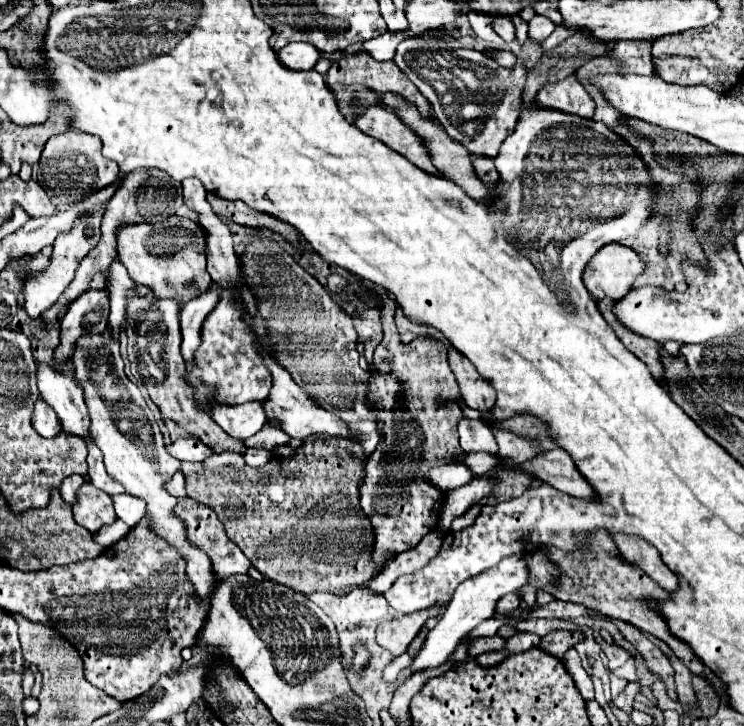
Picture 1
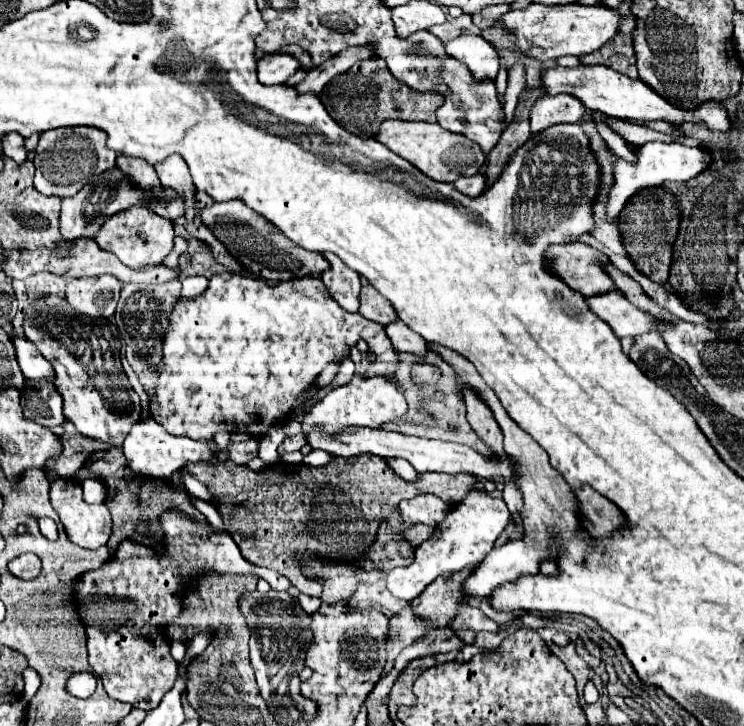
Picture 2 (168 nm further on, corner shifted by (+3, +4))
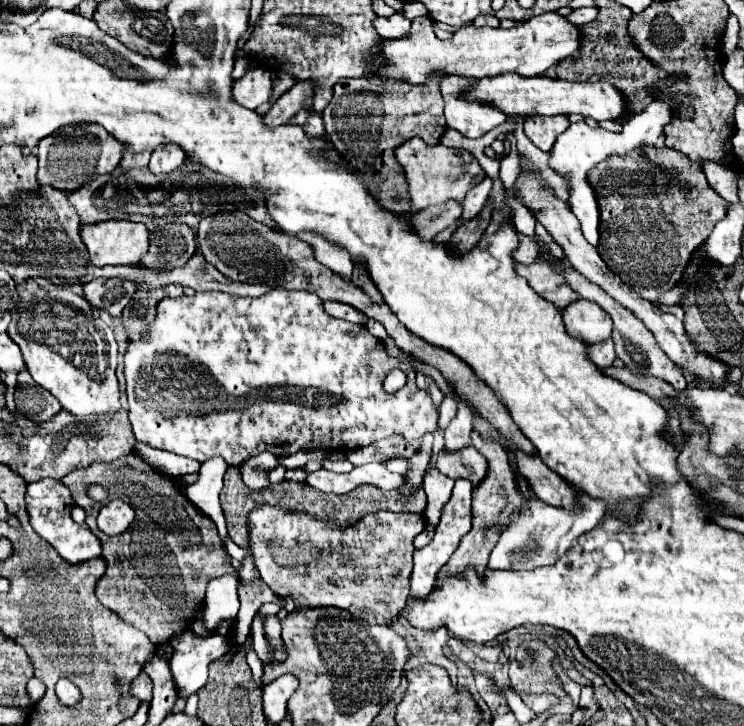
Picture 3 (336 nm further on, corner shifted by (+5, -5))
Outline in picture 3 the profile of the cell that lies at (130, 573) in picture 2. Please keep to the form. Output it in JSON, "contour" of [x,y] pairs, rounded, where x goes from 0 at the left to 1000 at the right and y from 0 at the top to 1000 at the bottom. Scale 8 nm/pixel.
{"contour":[[[187,930],[179,941],[176,941],[176,957],[187,960],[190,966],[203,966],[203,935],[198,935],[198,930]]]}

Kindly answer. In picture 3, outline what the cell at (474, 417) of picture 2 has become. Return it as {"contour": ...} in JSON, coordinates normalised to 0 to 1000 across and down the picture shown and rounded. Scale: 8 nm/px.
{"contour":[[[638,594],[633,599],[636,599],[636,613],[641,616],[641,621],[655,629],[660,654],[655,654],[649,668],[644,668],[644,676],[636,676],[636,729],[630,731],[630,737],[625,737],[620,742],[614,759],[603,770],[603,775],[590,787],[587,803],[595,803],[595,798],[601,798],[612,787],[622,787],[628,781],[638,781],[641,787],[649,787],[655,781],[657,762],[673,737],[673,731],[668,731],[668,729],[676,729],[684,720],[690,704],[695,704],[698,693],[703,690],[703,679],[695,671],[695,660],[692,660],[695,654],[684,638],[681,621],[676,621],[676,616],[671,616],[671,610],[649,610],[649,605],[644,605],[644,599],[638,599]]]}

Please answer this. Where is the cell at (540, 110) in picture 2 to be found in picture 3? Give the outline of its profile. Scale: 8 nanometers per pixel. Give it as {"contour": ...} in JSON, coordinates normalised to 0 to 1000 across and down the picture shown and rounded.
{"contour":[[[746,158],[746,161],[711,161],[703,172],[706,186],[714,191],[719,202],[727,208],[741,208],[746,197],[746,186],[754,186],[765,175],[762,161]]]}

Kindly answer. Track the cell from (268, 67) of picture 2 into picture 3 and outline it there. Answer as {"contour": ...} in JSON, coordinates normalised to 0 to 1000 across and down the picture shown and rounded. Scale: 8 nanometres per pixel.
{"contour":[[[348,92],[343,98],[329,101],[321,112],[313,114],[310,128],[316,142],[321,142],[324,147],[345,150],[364,134],[364,98]]]}

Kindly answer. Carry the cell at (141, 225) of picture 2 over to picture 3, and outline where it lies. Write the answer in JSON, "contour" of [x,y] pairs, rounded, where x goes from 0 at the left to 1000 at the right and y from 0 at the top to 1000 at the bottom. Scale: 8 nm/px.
{"contour":[[[163,302],[109,310],[109,329],[128,368],[184,362],[198,348],[198,321],[200,318],[192,307]]]}

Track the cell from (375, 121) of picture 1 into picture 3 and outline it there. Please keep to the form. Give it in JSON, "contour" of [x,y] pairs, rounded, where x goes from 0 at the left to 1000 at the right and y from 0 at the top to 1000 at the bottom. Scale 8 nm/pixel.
{"contour":[[[550,191],[547,197],[542,197],[542,202],[534,202],[531,216],[544,233],[552,282],[558,285],[558,291],[569,291],[577,282],[593,282],[606,274],[622,280],[628,263],[636,260],[644,252],[641,247],[647,244],[647,227],[633,211],[620,205],[603,205],[593,197],[577,202],[566,191]]]}

